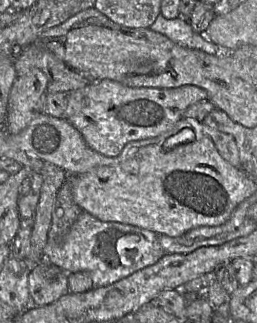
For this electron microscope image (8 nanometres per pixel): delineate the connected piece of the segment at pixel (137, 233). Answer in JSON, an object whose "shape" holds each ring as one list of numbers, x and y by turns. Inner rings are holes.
{"shape":[[82,211,60,244,47,243,44,256,47,261,70,273,88,272,93,288,111,285,129,275,157,263,165,254,159,235,136,226,103,222],[94,242,100,242,102,253,93,251]]}

